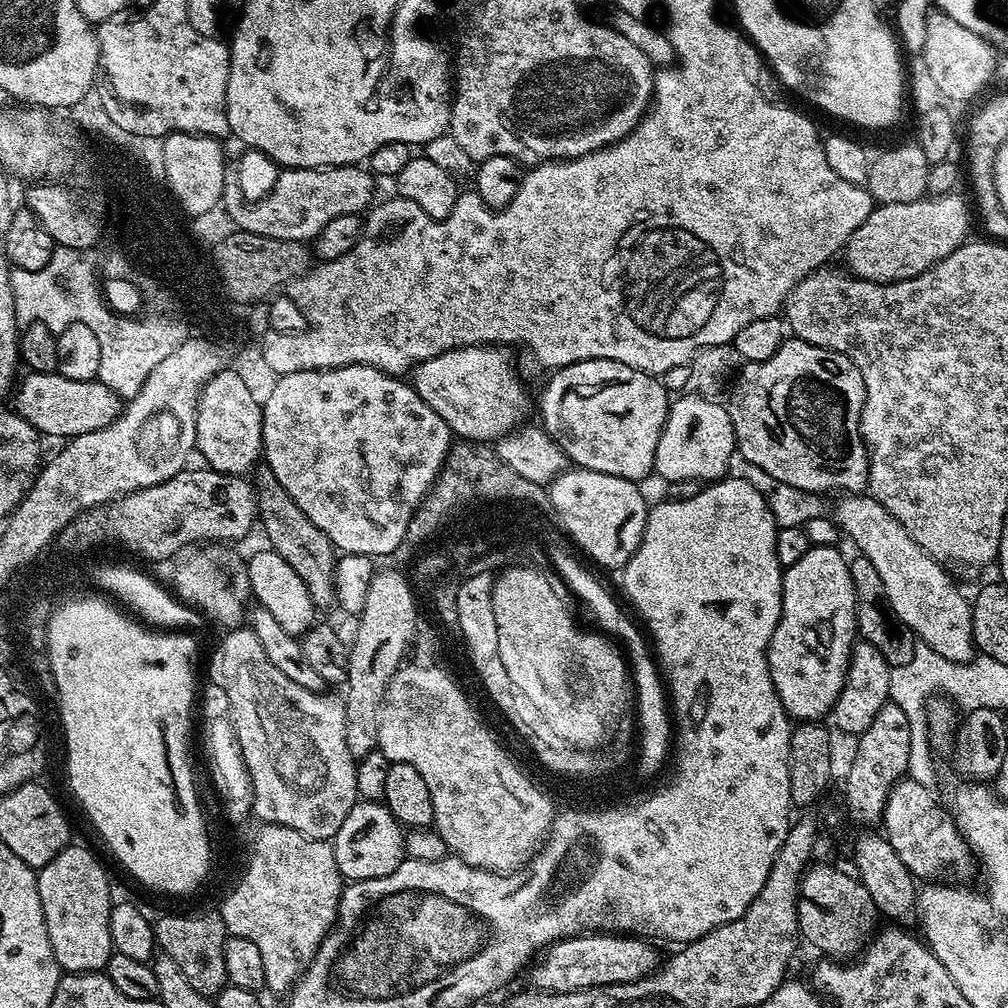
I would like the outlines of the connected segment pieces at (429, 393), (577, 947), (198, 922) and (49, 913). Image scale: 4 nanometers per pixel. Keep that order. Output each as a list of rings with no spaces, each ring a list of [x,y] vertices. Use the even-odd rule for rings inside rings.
[[[491,344],[452,348],[416,365],[410,373],[410,383],[422,402],[461,441],[495,442],[525,419],[524,411],[528,408],[528,392],[512,369],[512,356],[508,352],[511,351],[507,347]]]
[[[577,934],[548,945],[527,969],[527,983],[541,992],[573,992],[607,984],[629,984],[635,980],[645,980],[659,969],[662,956],[656,953],[654,945],[644,940],[635,940],[632,934],[600,935],[604,934]]]
[[[219,911],[184,912],[181,916],[155,917],[154,931],[156,943],[162,949],[163,955],[178,962],[178,967],[182,969],[182,974],[186,974],[190,986],[194,986],[194,990],[198,990],[198,994],[203,996],[219,996],[220,991],[228,984],[224,944],[229,938]]]
[[[75,846],[63,848],[45,868],[39,869],[36,881],[38,882],[38,894],[42,898],[42,914],[46,922],[46,934],[50,934],[50,946],[54,950],[54,958],[60,963],[61,969],[65,973],[98,972],[103,970],[108,965],[108,959],[112,957],[114,951],[112,939],[110,938],[110,914],[112,913],[114,897],[112,897],[112,888],[108,885],[108,872],[100,865],[99,858],[88,848],[75,848]]]

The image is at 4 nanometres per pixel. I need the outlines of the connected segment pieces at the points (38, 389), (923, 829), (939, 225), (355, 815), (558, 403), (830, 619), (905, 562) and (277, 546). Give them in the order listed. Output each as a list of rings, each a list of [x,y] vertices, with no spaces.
[[[57,371],[28,372],[25,377],[25,380],[21,379],[14,388],[14,411],[45,437],[73,438],[90,431],[102,430],[115,422],[122,411],[121,396],[106,387],[98,378],[74,382],[67,380]]]
[[[909,777],[894,784],[881,816],[882,830],[902,864],[920,880],[930,880],[946,870],[966,872],[974,864],[967,840],[957,829],[951,813],[938,804],[929,787]]]
[[[959,191],[942,193],[940,196],[925,195],[923,200],[914,202],[894,202],[873,207],[871,214],[854,230],[842,249],[842,257],[846,263],[847,271],[857,276],[860,280],[869,280],[879,284],[897,284],[900,280],[909,280],[926,269],[934,267],[942,258],[954,254],[961,244],[969,239],[968,227],[972,220],[968,217],[970,204],[959,196]]]
[[[357,802],[346,814],[346,822],[338,826],[330,843],[338,870],[345,881],[382,878],[406,859],[404,838],[406,832],[396,815],[380,802]]]
[[[580,360],[577,364],[555,369],[549,376],[552,377],[549,378],[548,385],[545,386],[544,393],[540,396],[541,418],[539,417],[539,419],[542,421],[544,431],[550,434],[550,438],[554,438],[554,442],[567,454],[569,461],[575,467],[588,468],[592,472],[610,474],[611,476],[626,478],[633,482],[649,479],[653,475],[656,467],[658,438],[664,429],[664,423],[668,417],[668,409],[670,407],[670,395],[668,396],[667,390],[660,385],[661,381],[657,377],[653,376],[651,372],[634,370],[634,366],[626,366],[622,362],[614,362],[613,360]]]
[[[812,546],[806,554],[802,554],[802,558],[798,558],[798,562],[794,562],[794,566],[784,569],[784,597],[782,598],[782,616],[778,622],[778,626],[774,630],[774,634],[770,638],[770,646],[768,647],[768,665],[770,666],[770,678],[774,682],[774,690],[778,694],[778,698],[782,702],[785,712],[796,722],[819,721],[824,716],[827,717],[831,713],[834,702],[838,698],[838,694],[844,685],[844,679],[848,673],[848,659],[852,657],[852,645],[858,636],[858,624],[856,628],[856,608],[858,609],[858,601],[856,599],[856,591],[852,585],[850,578],[850,570],[848,569],[849,561],[844,560],[844,556],[840,553],[841,549],[836,546]]]
[[[857,493],[843,495],[837,506],[834,506],[834,519],[841,533],[852,540],[856,550],[874,565],[882,580],[883,599],[894,612],[893,617],[903,626],[908,626],[921,643],[930,646],[934,652],[959,664],[968,663],[976,654],[973,642],[973,620],[971,603],[952,582],[949,572],[932,556],[926,554],[908,531],[870,494]]]
[[[266,466],[259,467],[254,474],[257,511],[262,515],[262,528],[270,542],[269,547],[284,561],[294,567],[295,573],[305,582],[307,589],[317,593],[335,583],[335,568],[338,554],[326,534],[323,534],[308,518],[297,503],[290,498],[282,484]]]

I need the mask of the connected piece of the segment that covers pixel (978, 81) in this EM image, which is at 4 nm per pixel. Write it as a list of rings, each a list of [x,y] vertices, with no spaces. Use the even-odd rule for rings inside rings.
[[[934,10],[934,18],[928,18],[922,61],[950,101],[972,100],[988,83],[992,84],[997,57],[997,49],[992,44],[946,13]]]

